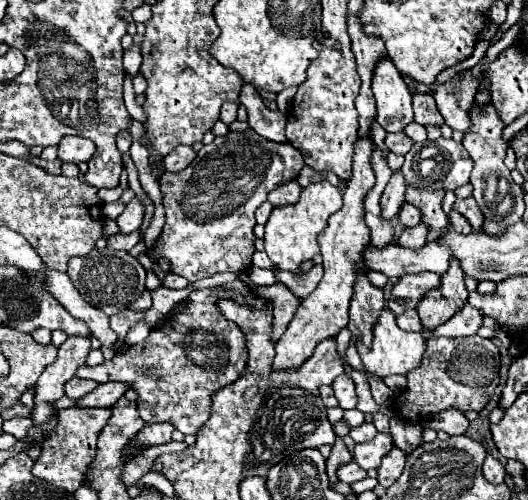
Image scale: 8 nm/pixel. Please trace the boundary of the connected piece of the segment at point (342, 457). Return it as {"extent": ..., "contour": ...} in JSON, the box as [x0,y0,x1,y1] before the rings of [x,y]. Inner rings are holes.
{"extent":[327,438,353,484],"contour":[[[337,438],[335,444],[333,444],[333,450],[331,450],[331,456],[329,456],[329,460],[327,460],[327,474],[329,474],[329,482],[331,482],[331,484],[337,482],[337,476],[335,476],[337,468],[339,468],[341,464],[351,462],[351,460],[353,460],[353,458],[351,458],[347,446],[343,444],[341,438]]]}

